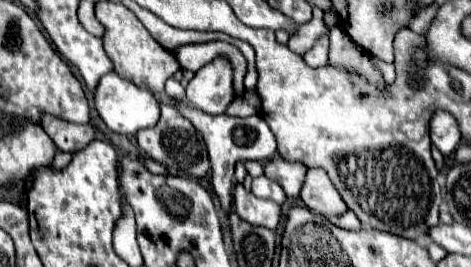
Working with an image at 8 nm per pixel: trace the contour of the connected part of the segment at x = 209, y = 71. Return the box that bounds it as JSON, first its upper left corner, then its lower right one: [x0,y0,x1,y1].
[186,57,234,115]

